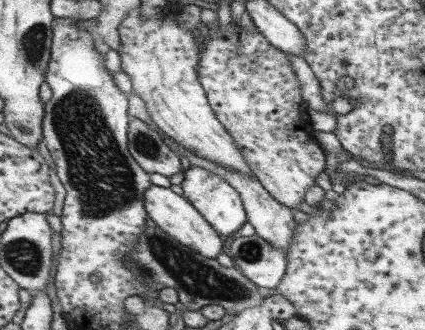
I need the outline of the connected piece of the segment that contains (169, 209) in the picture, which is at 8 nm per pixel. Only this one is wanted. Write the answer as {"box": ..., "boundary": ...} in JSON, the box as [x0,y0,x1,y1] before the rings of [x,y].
{"box":[143,185,223,259],"boundary":[[[153,185],[144,194],[145,202],[143,207],[149,218],[155,224],[168,232],[171,237],[185,246],[191,248],[195,252],[202,254],[204,257],[216,259],[223,250],[223,243],[221,242],[221,235],[205,221],[205,218],[199,214],[198,210],[182,195],[175,193],[173,190]]]}

